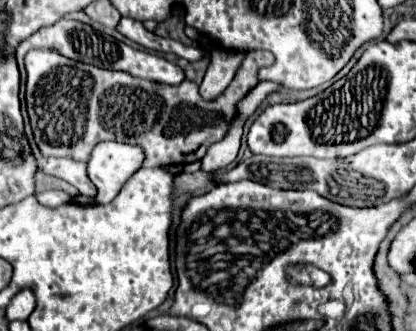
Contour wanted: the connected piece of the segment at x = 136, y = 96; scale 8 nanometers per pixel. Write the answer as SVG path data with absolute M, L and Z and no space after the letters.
M36 48L24 58L28 82L26 102L34 140L44 156L72 158L86 162L92 148L102 140L116 140L140 146L146 154L146 166L162 166L170 162L188 164L200 160L206 148L228 130L236 114L236 104L256 84L256 72L274 62L272 52L246 52L234 80L216 102L204 102L198 86L184 80L178 86L138 80L126 72L102 70L90 64L74 62L56 50Z

